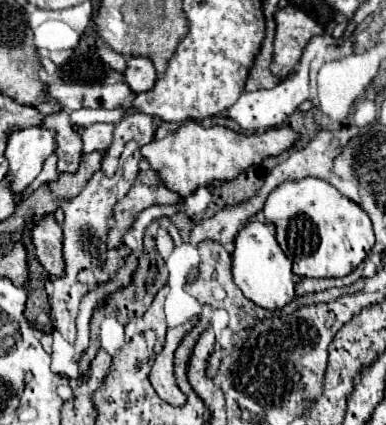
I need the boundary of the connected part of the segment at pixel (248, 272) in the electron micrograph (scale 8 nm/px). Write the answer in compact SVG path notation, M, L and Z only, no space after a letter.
M251 219L243 225L243 229L235 237L235 251L231 253L231 271L233 271L233 281L237 287L243 291L247 299L251 299L255 305L263 309L281 309L289 301L295 299L295 283L293 283L293 273L289 259L285 257L283 249L275 241L275 229L273 225L261 221L261 219Z

